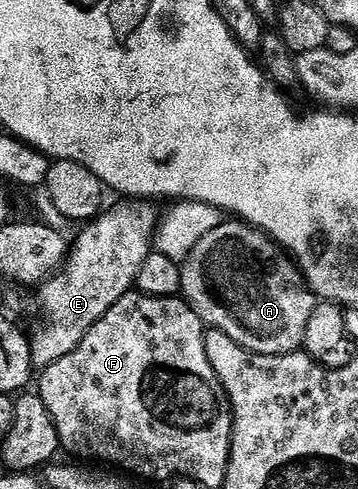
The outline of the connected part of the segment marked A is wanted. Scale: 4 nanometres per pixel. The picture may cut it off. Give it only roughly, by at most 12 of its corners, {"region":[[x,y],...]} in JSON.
{"region":[[222,220],[181,265],[205,327],[298,352],[319,303],[269,234]]}

